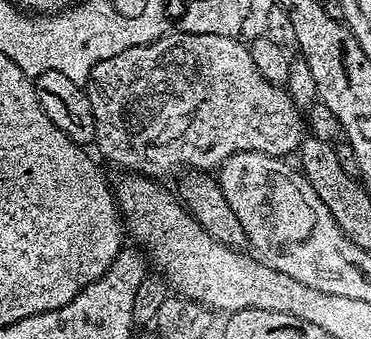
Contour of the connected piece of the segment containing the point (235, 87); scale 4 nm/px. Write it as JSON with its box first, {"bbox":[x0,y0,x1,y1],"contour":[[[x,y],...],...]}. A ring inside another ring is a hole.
{"bbox":[86,32,294,180],"contour":[[[173,32],[163,34],[162,37],[150,44],[126,48],[126,52],[118,52],[114,56],[110,56],[110,60],[102,60],[94,69],[88,72],[88,81],[86,83],[90,108],[94,112],[94,124],[96,125],[95,149],[100,149],[100,154],[106,161],[121,166],[121,171],[142,174],[146,178],[155,178],[157,180],[164,180],[167,174],[172,174],[175,170],[180,172],[185,168],[189,171],[215,171],[231,154],[238,151],[260,151],[263,154],[276,154],[276,142],[272,140],[274,138],[274,128],[270,132],[266,126],[262,126],[264,124],[262,110],[278,110],[282,106],[289,106],[294,101],[293,95],[291,93],[287,94],[287,89],[281,88],[264,77],[255,67],[251,49],[245,43],[243,46],[242,43],[236,41],[240,40],[233,36]]]}

